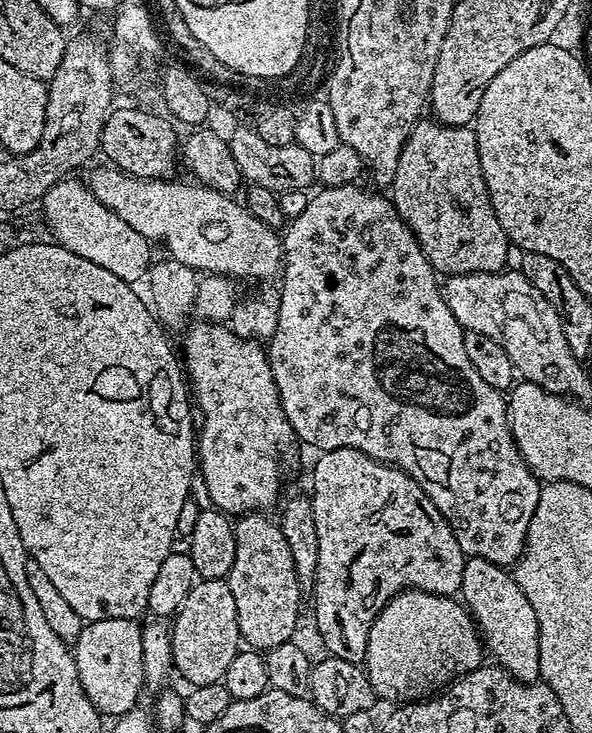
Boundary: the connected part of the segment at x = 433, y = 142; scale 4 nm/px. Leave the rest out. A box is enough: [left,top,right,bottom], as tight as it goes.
[390,118,510,277]

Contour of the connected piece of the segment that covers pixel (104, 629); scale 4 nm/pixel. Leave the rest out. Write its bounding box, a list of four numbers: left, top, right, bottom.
[74,618,146,717]

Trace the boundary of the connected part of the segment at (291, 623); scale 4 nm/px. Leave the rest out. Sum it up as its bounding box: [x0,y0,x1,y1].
[226,512,302,650]

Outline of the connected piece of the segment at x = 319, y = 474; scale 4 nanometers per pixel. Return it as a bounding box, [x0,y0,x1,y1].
[310,448,466,665]

